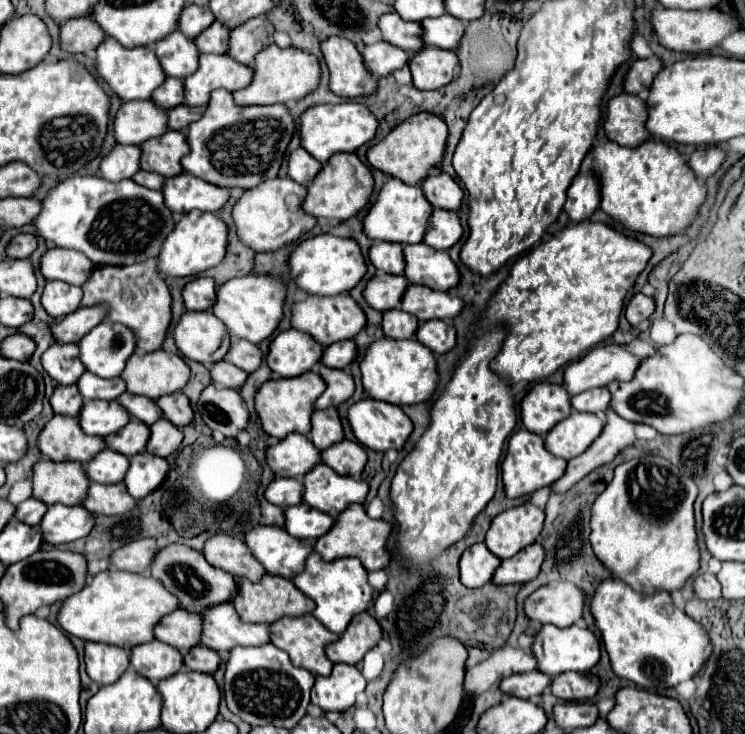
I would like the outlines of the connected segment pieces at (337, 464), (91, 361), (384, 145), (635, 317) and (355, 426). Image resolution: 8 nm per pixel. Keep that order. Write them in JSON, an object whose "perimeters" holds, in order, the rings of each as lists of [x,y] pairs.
{"perimeters":[[[[340,441],[330,445],[328,449],[322,451],[322,461],[332,467],[340,475],[350,475],[350,477],[360,477],[364,465],[366,465],[366,451],[360,443],[354,441]]],[[[104,321],[98,327],[94,327],[88,335],[84,335],[82,341],[78,343],[78,347],[80,347],[80,359],[82,359],[84,367],[98,377],[110,379],[110,377],[118,377],[124,371],[128,357],[136,351],[136,335],[126,325]]],[[[416,113],[408,117],[402,125],[394,127],[380,143],[370,147],[368,161],[370,165],[374,165],[376,169],[384,171],[390,177],[398,177],[408,185],[418,185],[420,181],[426,179],[428,169],[442,165],[446,139],[448,125],[440,117],[436,117],[434,113]]],[[[636,293],[628,307],[626,307],[626,319],[632,327],[640,327],[644,321],[648,321],[648,317],[654,313],[656,305],[652,297],[646,297],[644,293]]],[[[364,399],[350,407],[348,421],[356,439],[374,451],[402,449],[412,433],[410,417],[396,405]]]]}

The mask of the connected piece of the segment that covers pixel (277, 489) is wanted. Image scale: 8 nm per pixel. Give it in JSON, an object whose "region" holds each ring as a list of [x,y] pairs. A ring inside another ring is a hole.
{"region":[[[274,479],[264,495],[270,503],[288,509],[302,503],[302,479]]]}

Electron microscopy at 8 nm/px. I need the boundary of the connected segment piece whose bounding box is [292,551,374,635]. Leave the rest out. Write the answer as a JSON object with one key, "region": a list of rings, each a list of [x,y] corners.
{"region":[[[316,551],[310,553],[306,561],[304,573],[292,579],[294,585],[308,595],[314,603],[316,609],[312,615],[326,625],[334,633],[344,633],[348,623],[352,621],[354,615],[362,613],[368,609],[372,597],[374,597],[374,587],[368,583],[368,571],[360,563],[360,559],[334,559],[334,561],[324,561]]]}

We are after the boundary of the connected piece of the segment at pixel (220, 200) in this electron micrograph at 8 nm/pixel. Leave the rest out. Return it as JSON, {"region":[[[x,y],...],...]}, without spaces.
{"region":[[[180,173],[164,181],[162,195],[164,203],[168,205],[168,209],[172,209],[174,215],[190,213],[194,209],[198,211],[206,209],[214,213],[228,203],[230,189],[206,183],[204,179],[194,177],[190,173]]]}

